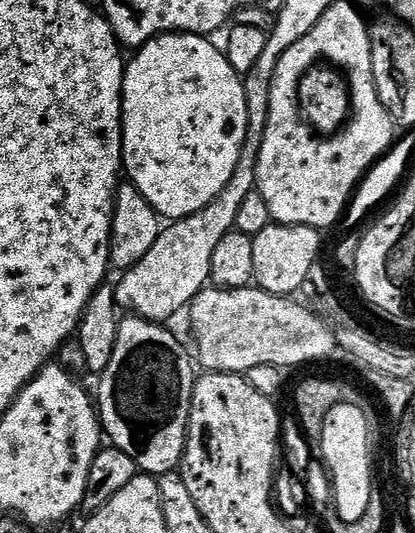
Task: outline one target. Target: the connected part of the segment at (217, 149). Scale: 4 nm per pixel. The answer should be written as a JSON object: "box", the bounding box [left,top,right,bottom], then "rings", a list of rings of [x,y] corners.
{"box":[122,33,248,221],"rings":[[[169,33],[167,35],[156,35],[150,42],[144,44],[135,52],[133,59],[127,60],[124,69],[124,88],[122,89],[122,118],[124,118],[124,158],[122,160],[123,170],[126,172],[127,182],[133,183],[150,201],[150,205],[156,210],[156,214],[164,221],[175,221],[185,219],[210,205],[226,189],[226,181],[234,177],[234,169],[240,160],[242,145],[246,141],[248,122],[246,121],[246,89],[242,75],[231,67],[225,52],[212,44],[211,38],[202,35],[186,35],[183,33]]]}

